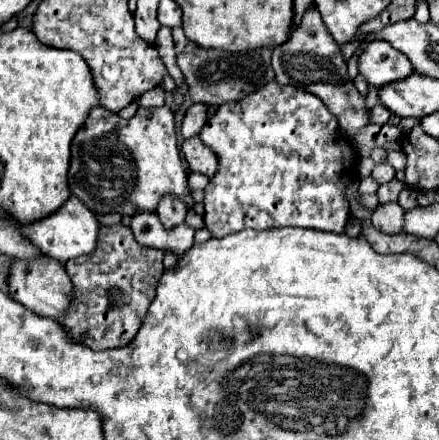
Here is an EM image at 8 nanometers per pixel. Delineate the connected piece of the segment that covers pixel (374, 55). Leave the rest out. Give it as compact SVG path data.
M371 40L359 54L359 74L375 88L381 88L393 80L413 74L413 66L407 56L397 52L385 40Z

